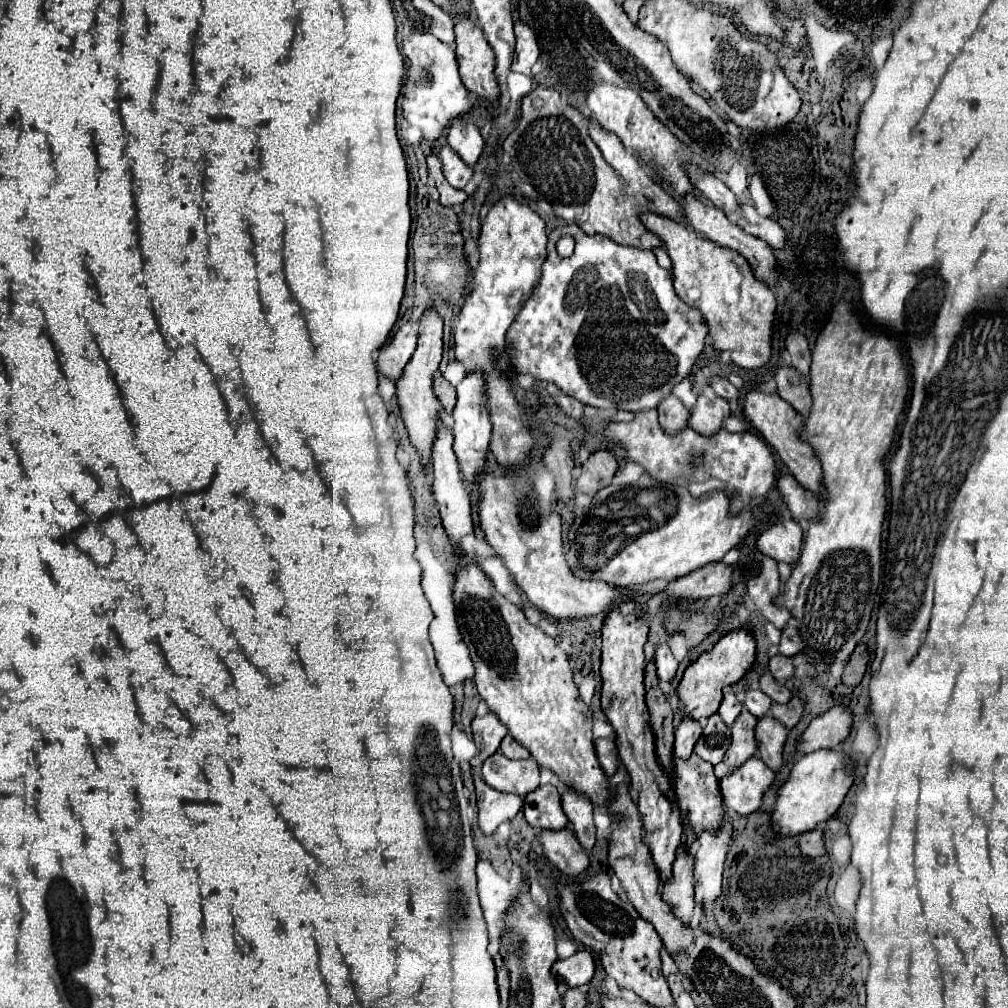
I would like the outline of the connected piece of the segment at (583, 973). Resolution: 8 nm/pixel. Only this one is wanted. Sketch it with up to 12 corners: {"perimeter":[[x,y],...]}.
{"perimeter":[[579,950],[553,964],[553,974],[569,988],[593,978],[595,958]]}

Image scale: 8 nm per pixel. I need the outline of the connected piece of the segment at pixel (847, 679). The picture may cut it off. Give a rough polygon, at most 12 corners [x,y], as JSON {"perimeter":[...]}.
{"perimeter":[[859,644],[851,654],[843,684],[857,686],[869,664],[867,644]]}

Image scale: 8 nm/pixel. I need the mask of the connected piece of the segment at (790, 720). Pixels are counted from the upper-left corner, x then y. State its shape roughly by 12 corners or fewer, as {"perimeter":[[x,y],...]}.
{"perimeter":[[803,702],[773,704],[771,716],[791,730],[803,716]]}

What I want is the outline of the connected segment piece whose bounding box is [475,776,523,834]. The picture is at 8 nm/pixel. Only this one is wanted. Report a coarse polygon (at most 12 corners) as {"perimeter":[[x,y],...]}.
{"perimeter":[[475,776],[479,828],[493,834],[523,806],[519,796],[491,790]]}

